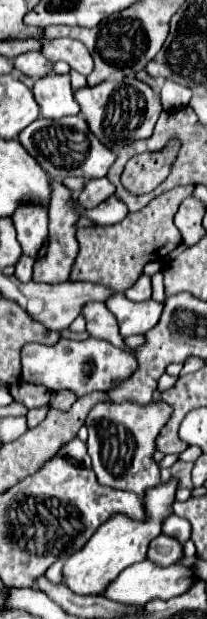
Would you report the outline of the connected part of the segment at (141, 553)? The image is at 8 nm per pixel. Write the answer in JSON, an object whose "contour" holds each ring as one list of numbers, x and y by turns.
{"contour":[[172,479,170,483,162,483,162,487,156,487,154,491,150,491,150,495,144,497,146,513,150,515,146,523,134,523,132,519,126,519,126,515,114,515,110,523,98,527,92,539,80,551,70,555,64,563,62,577,64,583,70,587,70,591,76,595,102,595,106,587,120,575,120,571,124,571,134,563,144,561,150,541,160,533,162,519,172,513,176,487,178,487,176,481]]}

